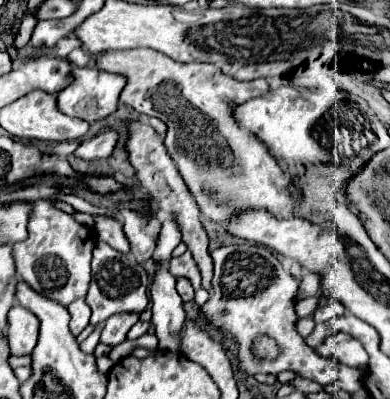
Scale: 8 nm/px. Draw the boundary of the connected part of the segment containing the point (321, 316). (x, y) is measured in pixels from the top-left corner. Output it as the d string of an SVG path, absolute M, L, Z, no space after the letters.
M328 302L328 306L318 308L314 312L314 322L328 322L334 316L340 316L340 314L346 314L346 308L344 306L332 306L332 302Z

